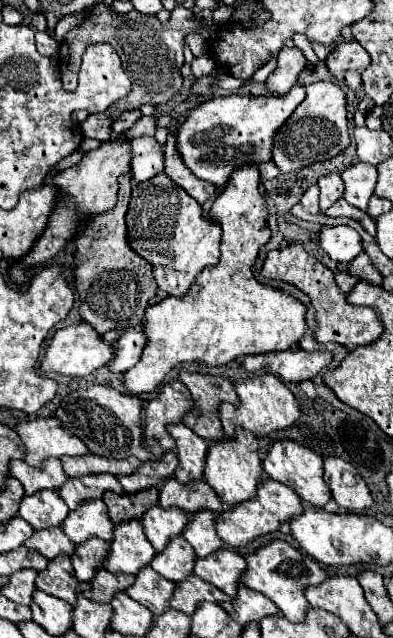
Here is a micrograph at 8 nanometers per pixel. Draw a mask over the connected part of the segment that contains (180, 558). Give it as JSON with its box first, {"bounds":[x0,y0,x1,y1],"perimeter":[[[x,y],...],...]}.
{"bounds":[150,536,196,582],"perimeter":[[[174,536],[166,544],[166,548],[152,558],[150,566],[166,580],[178,582],[192,574],[194,558],[196,556],[192,552],[192,546],[182,536]]]}

